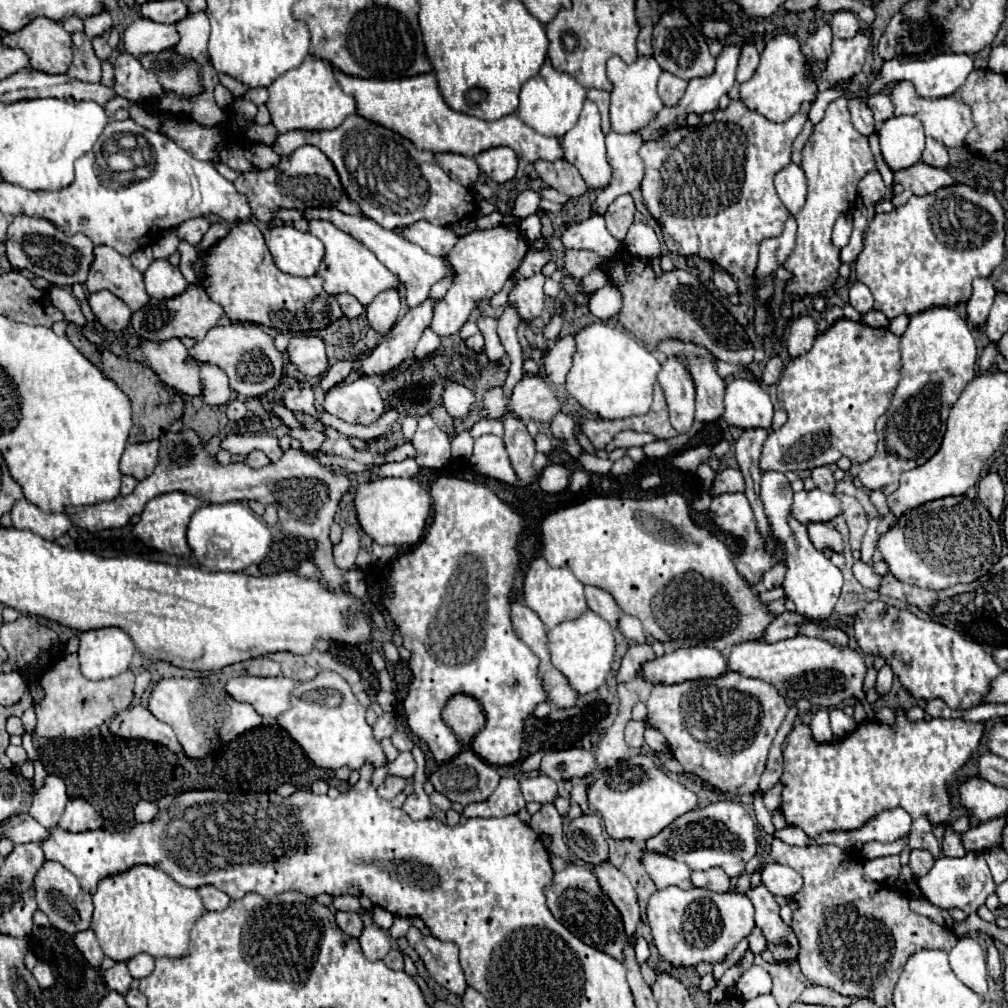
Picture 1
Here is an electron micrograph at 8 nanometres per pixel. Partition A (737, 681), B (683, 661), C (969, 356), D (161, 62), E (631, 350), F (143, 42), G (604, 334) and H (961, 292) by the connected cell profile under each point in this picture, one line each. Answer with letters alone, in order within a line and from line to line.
A
B
C
D
E G
F
H

